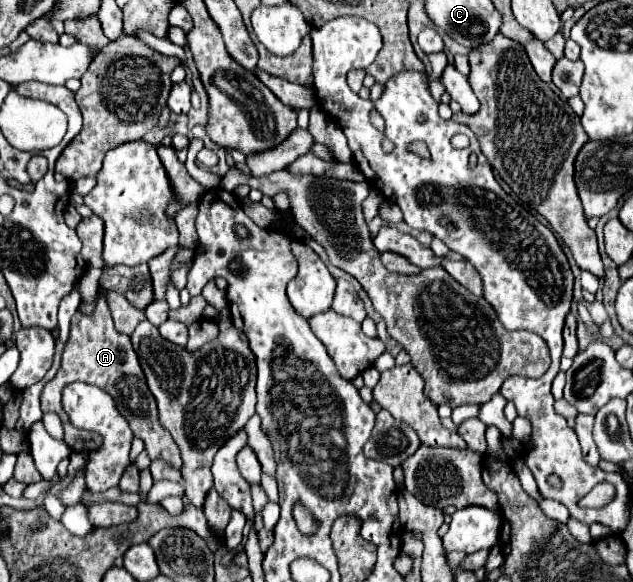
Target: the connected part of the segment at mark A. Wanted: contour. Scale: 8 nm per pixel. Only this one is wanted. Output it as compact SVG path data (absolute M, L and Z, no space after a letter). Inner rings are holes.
M99 289L97 307L91 317L85 317L79 313L73 315L69 341L65 343L65 349L61 353L61 367L59 367L57 375L51 381L47 381L47 385L41 391L43 413L53 411L61 417L63 431L65 431L65 443L69 445L69 449L73 453L91 453L91 451L99 449L99 445L101 445L101 435L97 435L93 431L85 431L85 429L75 429L61 405L63 387L67 387L69 383L75 383L75 381L83 381L83 379L89 385L105 389L113 397L115 405L119 405L119 411L123 413L123 417L127 417L133 435L145 443L145 451L149 453L149 457L153 461L163 459L167 463L171 463L173 467L181 469L183 461L179 455L179 447L175 445L173 437L163 429L163 425L159 425L157 403L147 387L147 379L145 379L145 373L137 361L137 353L133 351L129 335L115 331L111 311L107 305L107 293L103 289Z

